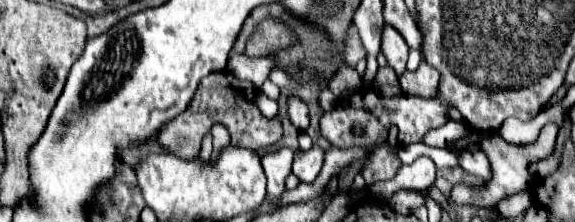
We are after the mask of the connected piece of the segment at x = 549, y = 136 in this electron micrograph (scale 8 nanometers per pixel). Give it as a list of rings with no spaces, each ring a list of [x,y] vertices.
[[[546,124],[540,132],[538,142],[530,144],[530,146],[512,146],[496,134],[480,138],[478,148],[488,156],[488,160],[492,164],[492,180],[486,182],[480,188],[472,188],[472,186],[466,186],[466,184],[456,184],[454,190],[452,190],[452,196],[450,196],[452,202],[456,202],[456,204],[474,204],[474,206],[496,206],[502,198],[512,196],[512,194],[522,192],[522,190],[528,190],[530,180],[532,180],[532,176],[528,172],[528,166],[536,160],[542,160],[542,158],[550,156],[550,152],[554,150],[556,134],[558,134],[558,126],[556,124]]]

